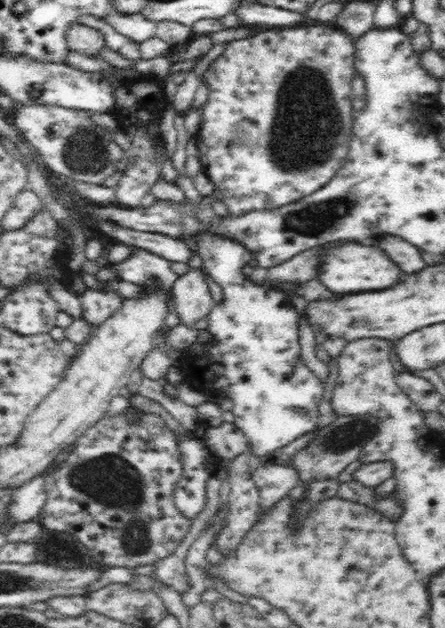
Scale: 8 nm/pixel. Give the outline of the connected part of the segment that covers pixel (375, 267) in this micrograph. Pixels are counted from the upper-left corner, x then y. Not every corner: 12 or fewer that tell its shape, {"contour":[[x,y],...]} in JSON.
{"contour":[[378,247],[326,249],[320,281],[334,293],[386,289],[402,271]]}

